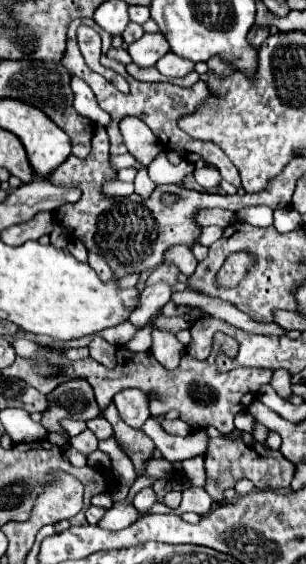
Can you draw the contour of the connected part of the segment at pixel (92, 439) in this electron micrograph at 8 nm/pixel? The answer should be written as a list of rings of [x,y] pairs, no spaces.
[[[86,429],[86,431],[82,431],[80,435],[72,437],[72,439],[70,439],[70,445],[72,445],[76,451],[80,451],[80,453],[90,455],[92,451],[98,449],[98,439],[96,439],[96,435],[94,435],[90,429]]]

